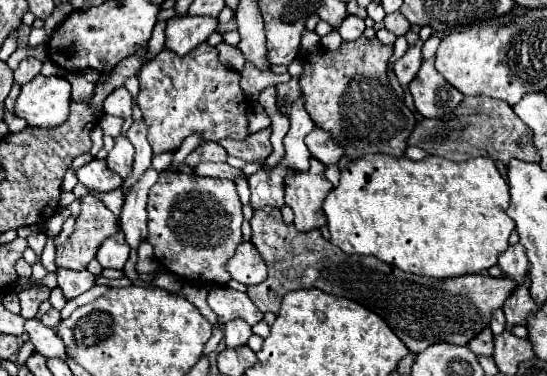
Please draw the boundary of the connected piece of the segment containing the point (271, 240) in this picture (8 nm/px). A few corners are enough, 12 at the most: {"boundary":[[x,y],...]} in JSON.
{"boundary":[[255,209],[269,275],[247,295],[277,315],[289,291],[369,307],[413,353],[467,345],[517,285],[431,279],[347,255]]}

